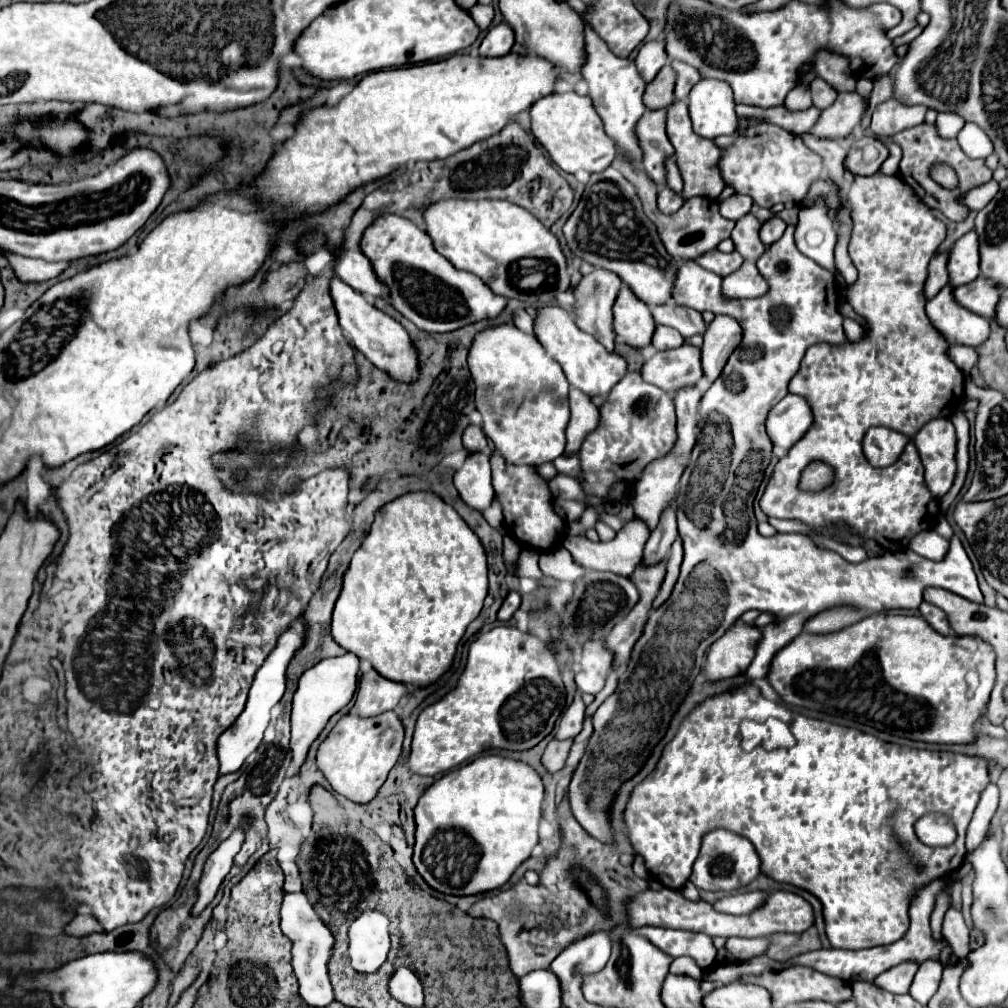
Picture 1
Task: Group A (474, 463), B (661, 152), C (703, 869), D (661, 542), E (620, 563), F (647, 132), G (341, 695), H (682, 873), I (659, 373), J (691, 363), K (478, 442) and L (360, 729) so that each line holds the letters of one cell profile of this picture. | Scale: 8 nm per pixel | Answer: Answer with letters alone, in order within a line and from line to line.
A
B F
C
D
E
G
H
I J
K
L

